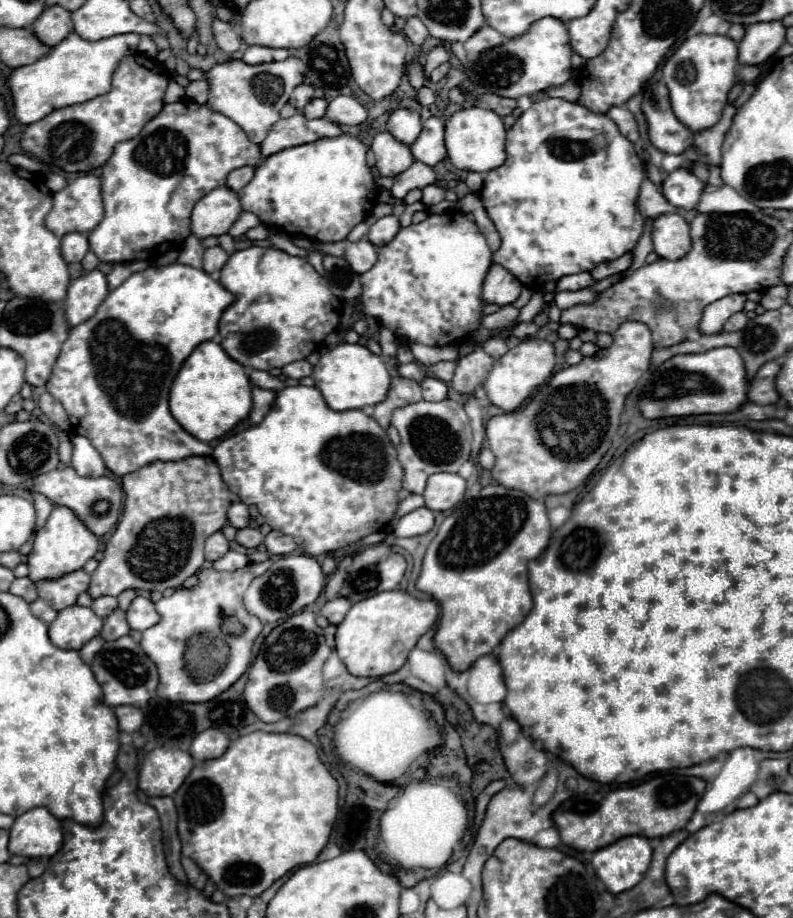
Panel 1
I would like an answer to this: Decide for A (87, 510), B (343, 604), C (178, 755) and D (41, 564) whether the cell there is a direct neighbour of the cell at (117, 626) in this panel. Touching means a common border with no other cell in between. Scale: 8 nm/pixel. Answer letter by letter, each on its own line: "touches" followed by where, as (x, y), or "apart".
A: apart
B: apart
C: apart
D: apart

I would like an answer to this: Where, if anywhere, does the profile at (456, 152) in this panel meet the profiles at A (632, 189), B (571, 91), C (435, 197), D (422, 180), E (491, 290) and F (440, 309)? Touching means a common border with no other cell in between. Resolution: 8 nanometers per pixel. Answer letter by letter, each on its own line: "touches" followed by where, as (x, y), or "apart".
A: touches (505, 154)
B: apart
C: apart
D: apart
E: apart
F: apart

